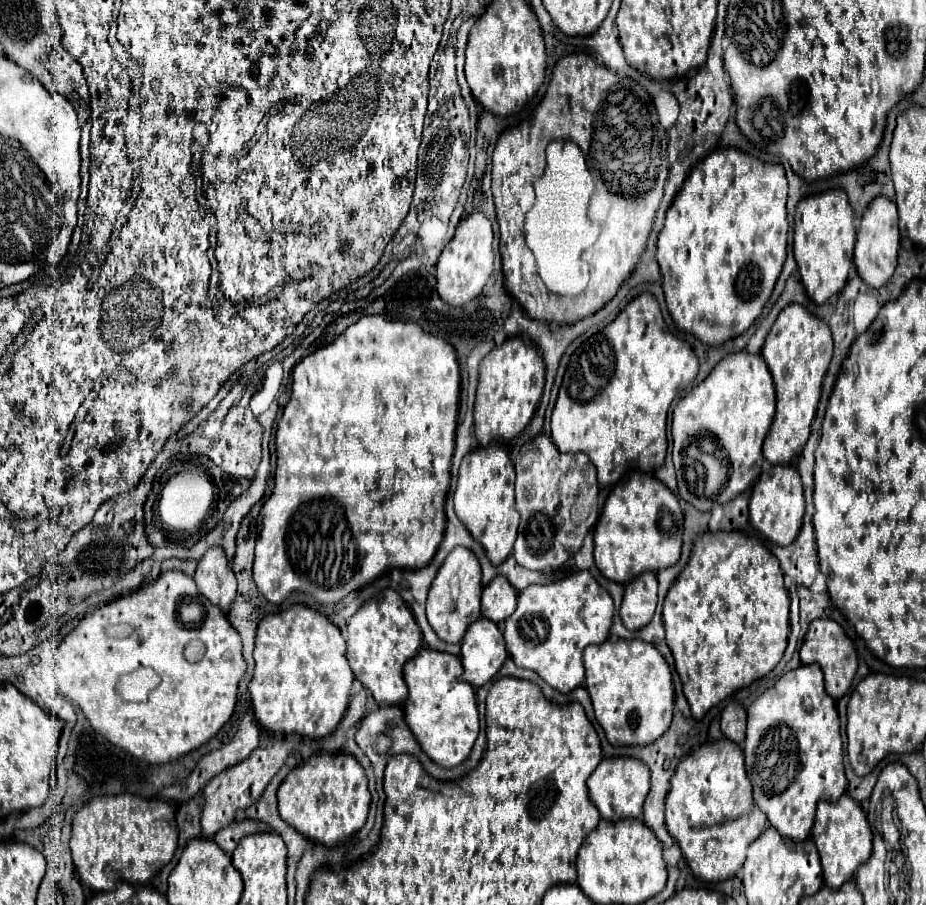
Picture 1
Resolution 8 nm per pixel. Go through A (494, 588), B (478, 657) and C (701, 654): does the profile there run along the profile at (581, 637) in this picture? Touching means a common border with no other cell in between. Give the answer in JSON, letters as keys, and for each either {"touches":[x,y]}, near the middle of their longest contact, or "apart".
{"A":{"touches":[513,611]},"B":{"touches":[504,641]},"C":"apart"}

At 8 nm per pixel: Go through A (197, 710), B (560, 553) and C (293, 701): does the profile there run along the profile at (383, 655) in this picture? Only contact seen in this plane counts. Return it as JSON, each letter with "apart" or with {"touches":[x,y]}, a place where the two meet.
{"A":"apart","B":"apart","C":{"touches":[347,658]}}

